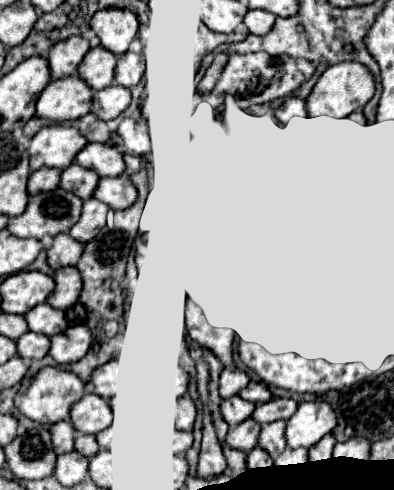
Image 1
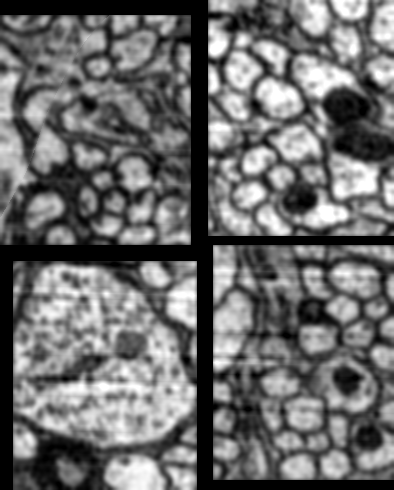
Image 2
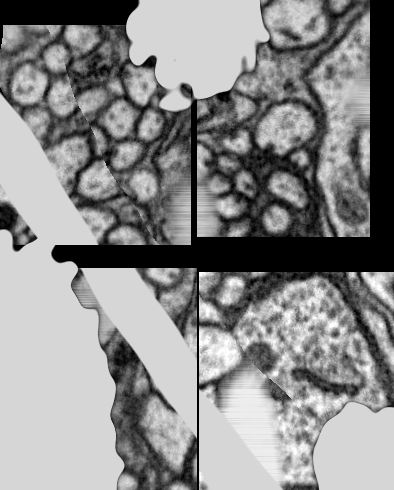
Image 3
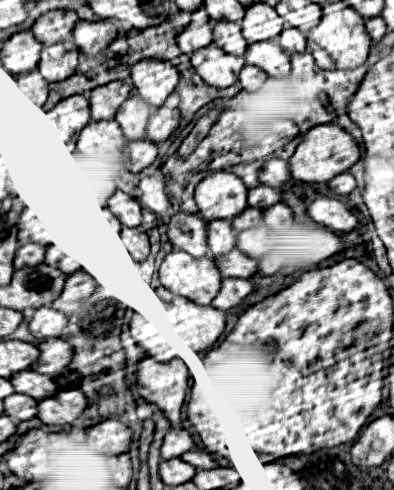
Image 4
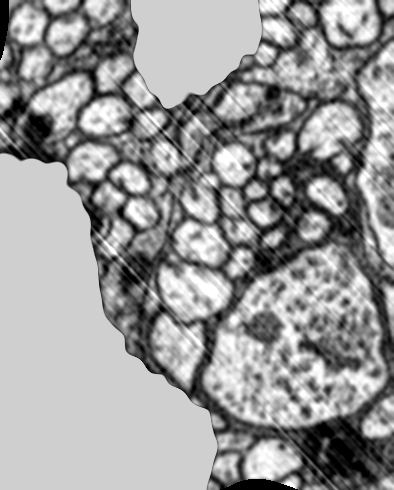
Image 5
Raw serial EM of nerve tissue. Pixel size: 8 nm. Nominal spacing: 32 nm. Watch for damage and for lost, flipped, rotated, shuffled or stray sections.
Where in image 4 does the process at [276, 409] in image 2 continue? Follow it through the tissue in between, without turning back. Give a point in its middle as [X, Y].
[120, 467]

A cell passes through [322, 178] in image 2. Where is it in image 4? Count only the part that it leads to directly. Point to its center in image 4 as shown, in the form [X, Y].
[30, 255]

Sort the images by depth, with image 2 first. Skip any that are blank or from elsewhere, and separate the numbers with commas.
2, 3, 5, 1, 4

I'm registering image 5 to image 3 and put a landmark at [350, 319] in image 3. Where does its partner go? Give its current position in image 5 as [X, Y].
[363, 287]

